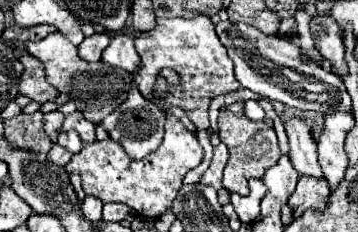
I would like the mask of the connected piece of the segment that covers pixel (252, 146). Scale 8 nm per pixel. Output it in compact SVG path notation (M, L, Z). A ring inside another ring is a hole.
M243 102L221 108L221 112L219 112L219 138L227 144L229 154L231 154L231 158L227 162L227 168L225 168L223 186L229 192L237 192L241 196L249 194L249 188L247 188L249 178L263 178L265 170L275 166L277 160L281 158L273 126L269 126L267 122L249 120L243 114Z

